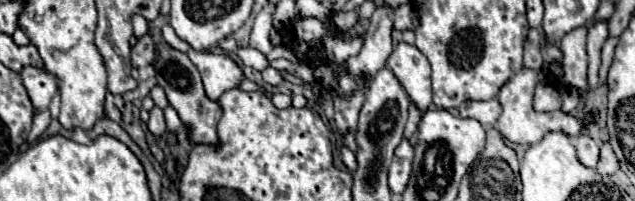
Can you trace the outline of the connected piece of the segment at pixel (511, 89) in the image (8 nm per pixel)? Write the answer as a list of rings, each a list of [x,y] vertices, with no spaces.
[[[523,67],[519,73],[515,73],[497,93],[497,101],[501,103],[501,115],[495,123],[495,129],[511,143],[519,143],[519,145],[533,145],[539,143],[543,139],[545,133],[549,131],[563,131],[569,133],[571,137],[577,137],[581,133],[583,123],[571,115],[565,115],[563,111],[553,111],[553,113],[539,113],[533,107],[533,91],[537,87],[537,83],[541,81],[541,71],[533,71]]]

